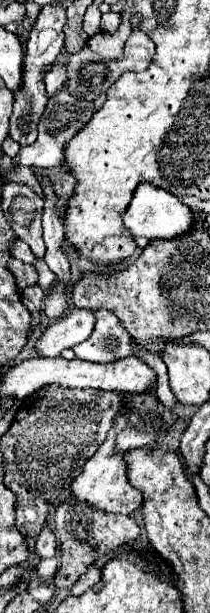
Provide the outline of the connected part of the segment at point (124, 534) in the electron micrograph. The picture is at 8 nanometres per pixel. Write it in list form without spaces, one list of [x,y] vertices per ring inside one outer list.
[[[73,498],[65,500],[57,508],[53,526],[61,556],[61,566],[51,580],[55,588],[71,588],[85,574],[89,564],[97,562],[123,544],[131,544],[139,536],[139,526],[133,518],[121,514],[101,514],[101,510],[93,510],[93,506],[85,506],[85,502],[73,502]]]

